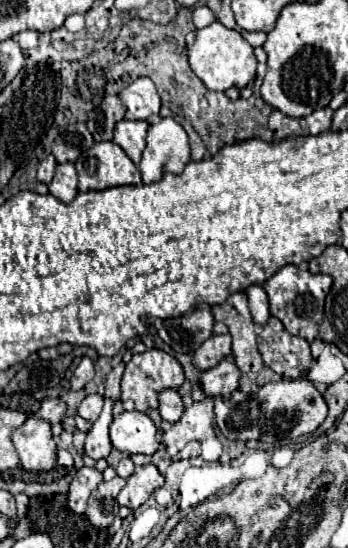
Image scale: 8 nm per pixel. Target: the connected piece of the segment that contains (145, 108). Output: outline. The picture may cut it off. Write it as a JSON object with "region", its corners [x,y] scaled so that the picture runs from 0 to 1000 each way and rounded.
{"region":[[[397,141],[391,148],[379,148],[368,159],[356,159],[345,177],[362,195],[368,221],[431,217],[460,203],[460,173],[448,166],[448,155],[425,141]]]}

